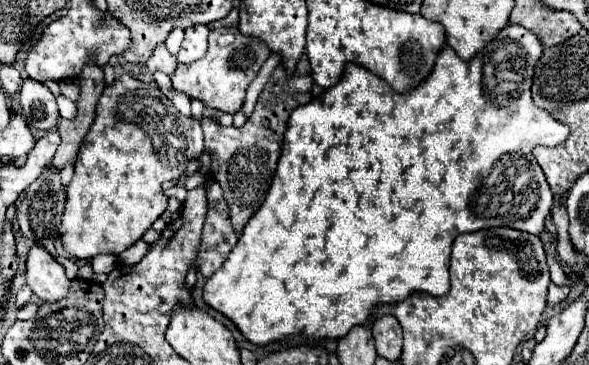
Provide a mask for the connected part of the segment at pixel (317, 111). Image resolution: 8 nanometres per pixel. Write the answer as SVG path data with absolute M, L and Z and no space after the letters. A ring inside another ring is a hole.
M507 23L495 35L495 39L489 41L489 45L485 45L485 49L469 61L463 61L451 47L443 47L437 55L437 61L431 73L425 77L425 81L421 81L419 85L403 93L395 91L387 81L383 81L369 69L363 69L361 65L355 65L355 63L347 63L343 77L337 85L325 89L319 97L315 97L307 105L297 107L291 113L287 131L283 135L281 157L279 157L277 173L273 177L269 195L263 201L261 209L249 219L249 225L245 225L243 235L239 237L237 245L233 247L225 263L207 279L203 287L205 303L217 309L219 313L227 315L241 329L241 333L255 345L267 345L271 341L279 341L283 337L297 335L297 333L315 337L315 339L321 339L321 337L337 339L337 337L345 337L353 325L367 323L369 311L377 303L399 303L411 291L423 291L429 295L445 295L449 291L449 255L451 255L451 245L457 235L479 231L479 229L489 229L489 227L511 227L511 229L519 229L531 235L541 235L545 229L545 219L549 217L549 211L553 205L553 193L531 149L535 145L547 145L547 147L559 145L569 135L569 127L565 123L553 119L549 113L537 107L531 99L533 69L537 61L541 59L543 49L545 47L541 39L533 31L521 25ZM503 149L509 149L507 153L511 153L511 157L505 161L497 161L503 155ZM509 217L513 217L511 225L507 223Z

